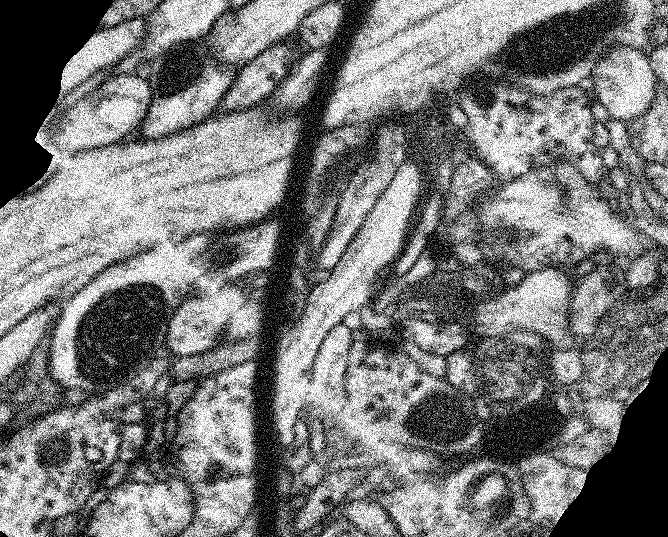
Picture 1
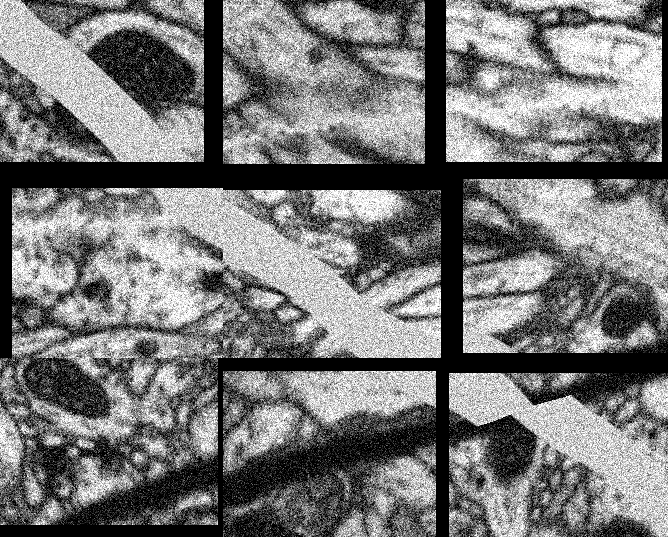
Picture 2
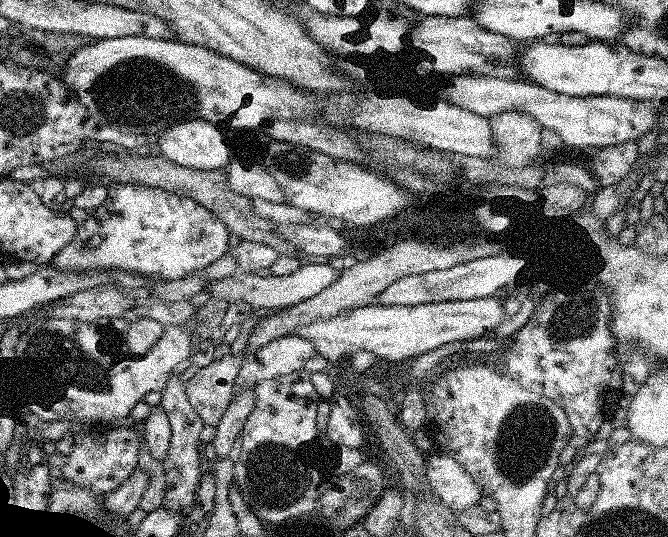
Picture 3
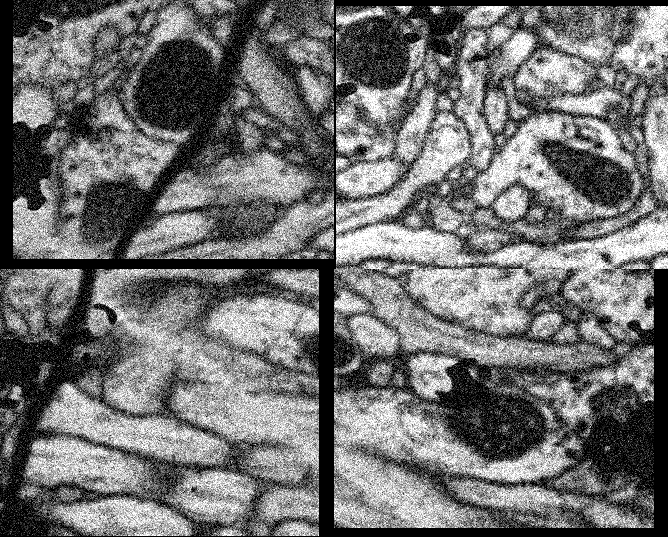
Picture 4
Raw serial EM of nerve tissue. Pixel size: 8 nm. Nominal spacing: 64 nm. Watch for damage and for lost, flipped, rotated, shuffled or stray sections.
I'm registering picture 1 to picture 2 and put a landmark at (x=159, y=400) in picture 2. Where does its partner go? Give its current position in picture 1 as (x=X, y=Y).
(x=293, y=470)

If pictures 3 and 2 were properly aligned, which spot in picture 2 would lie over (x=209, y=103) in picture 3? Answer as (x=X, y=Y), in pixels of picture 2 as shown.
(x=195, y=83)

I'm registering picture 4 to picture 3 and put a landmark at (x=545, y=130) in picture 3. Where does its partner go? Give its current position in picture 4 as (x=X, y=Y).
(x=95, y=401)

